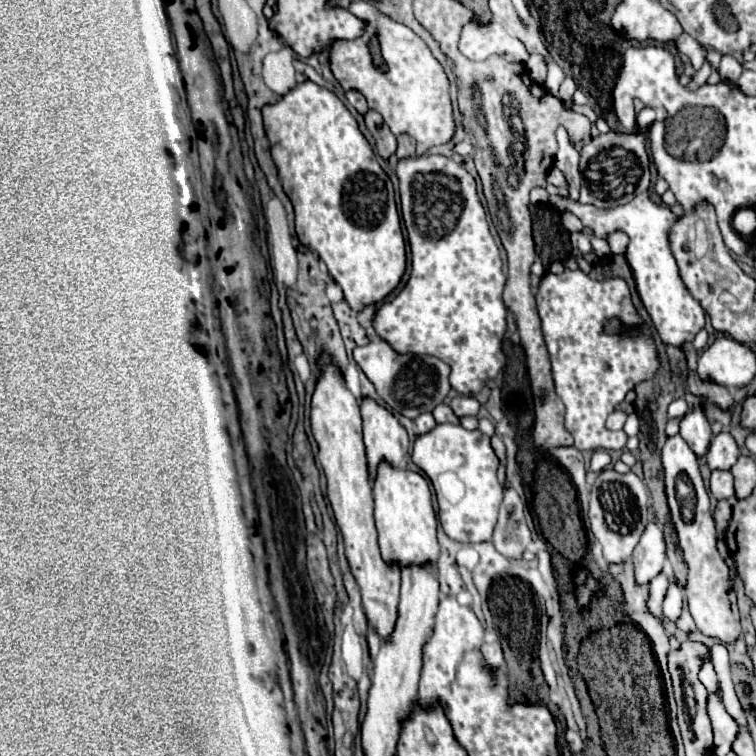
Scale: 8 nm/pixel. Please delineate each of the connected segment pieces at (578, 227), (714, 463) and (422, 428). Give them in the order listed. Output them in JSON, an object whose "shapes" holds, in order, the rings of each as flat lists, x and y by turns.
{"shapes":[[[566,211,561,215,561,223,569,232,582,232,584,227,573,213]],[[713,438,707,454,711,470,729,470,737,462,737,442,733,438]],[[425,412,425,414,421,414,421,416,415,420,415,426,417,426,419,434,427,434,427,432,431,432,431,430,437,426,437,422,435,422,433,414]]]}

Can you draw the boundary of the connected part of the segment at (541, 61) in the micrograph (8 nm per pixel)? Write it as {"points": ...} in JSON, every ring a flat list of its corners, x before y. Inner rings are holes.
{"points":[[531,54,527,60,527,70,533,82,543,84,547,80,547,62,541,54]]}

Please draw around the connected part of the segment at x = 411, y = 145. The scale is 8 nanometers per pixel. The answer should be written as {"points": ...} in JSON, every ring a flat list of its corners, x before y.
{"points":[[401,134,399,138,397,138,397,158,407,158,407,156,415,156,415,140,411,138,411,136,407,136,407,134]]}

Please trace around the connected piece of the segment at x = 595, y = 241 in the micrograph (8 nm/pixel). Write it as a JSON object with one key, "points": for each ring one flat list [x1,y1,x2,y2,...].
{"points":[[592,235,590,242,594,252,598,255,602,254,602,259,606,259,612,255,610,247,605,239,597,238]]}

